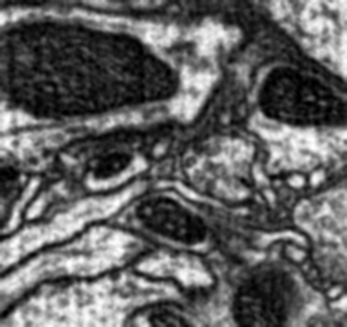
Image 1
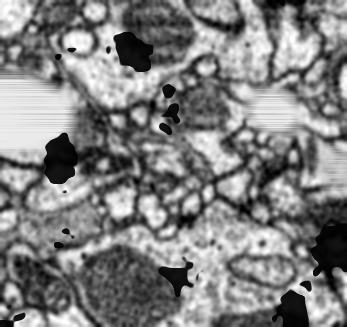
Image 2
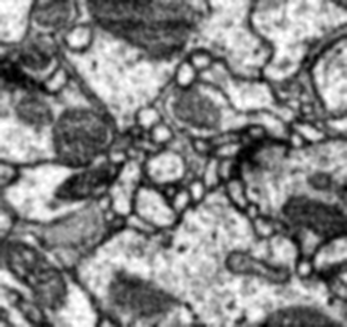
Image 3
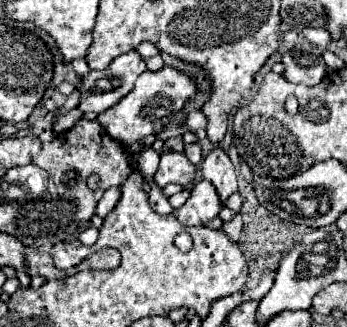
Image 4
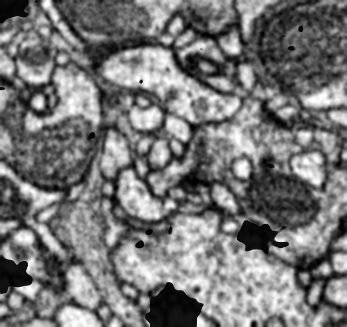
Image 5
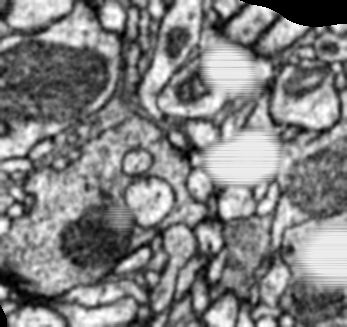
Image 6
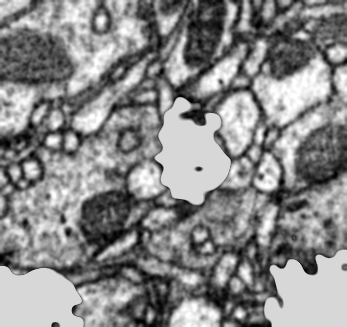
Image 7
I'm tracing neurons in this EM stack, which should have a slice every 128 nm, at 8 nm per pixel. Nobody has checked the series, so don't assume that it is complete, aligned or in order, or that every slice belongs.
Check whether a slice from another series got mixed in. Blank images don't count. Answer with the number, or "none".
1

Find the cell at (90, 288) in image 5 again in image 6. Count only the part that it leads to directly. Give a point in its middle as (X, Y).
(272, 287)

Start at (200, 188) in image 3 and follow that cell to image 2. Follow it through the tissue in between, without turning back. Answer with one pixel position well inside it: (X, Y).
(192, 205)

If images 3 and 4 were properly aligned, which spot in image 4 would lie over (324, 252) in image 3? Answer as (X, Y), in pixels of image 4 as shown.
(22, 252)

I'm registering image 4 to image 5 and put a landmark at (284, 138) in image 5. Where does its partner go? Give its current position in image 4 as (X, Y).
(52, 153)

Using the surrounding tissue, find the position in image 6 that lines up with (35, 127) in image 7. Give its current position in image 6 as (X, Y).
(45, 150)

